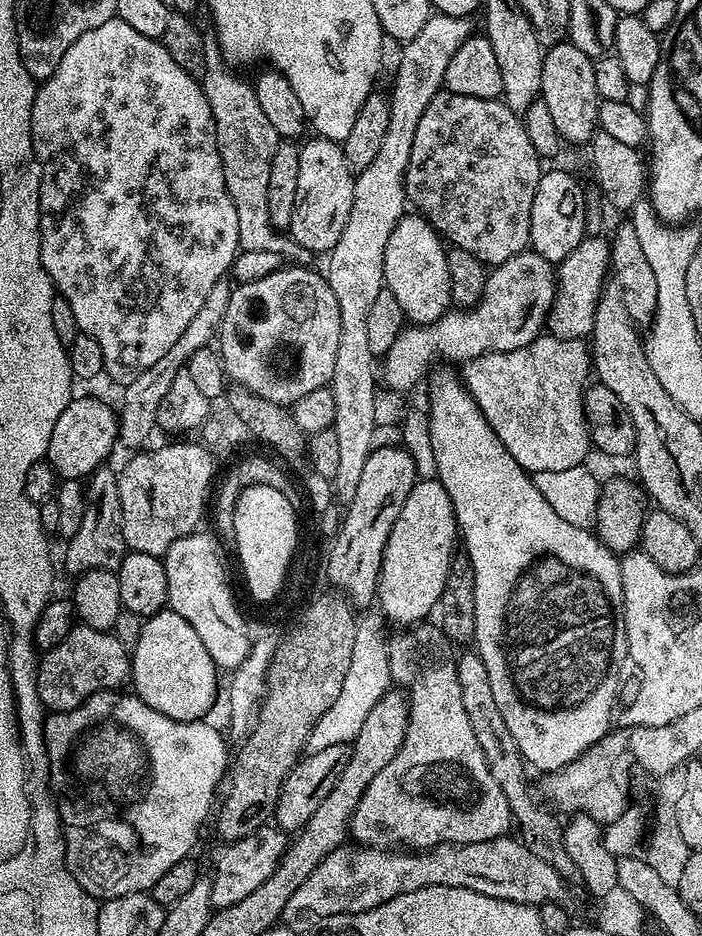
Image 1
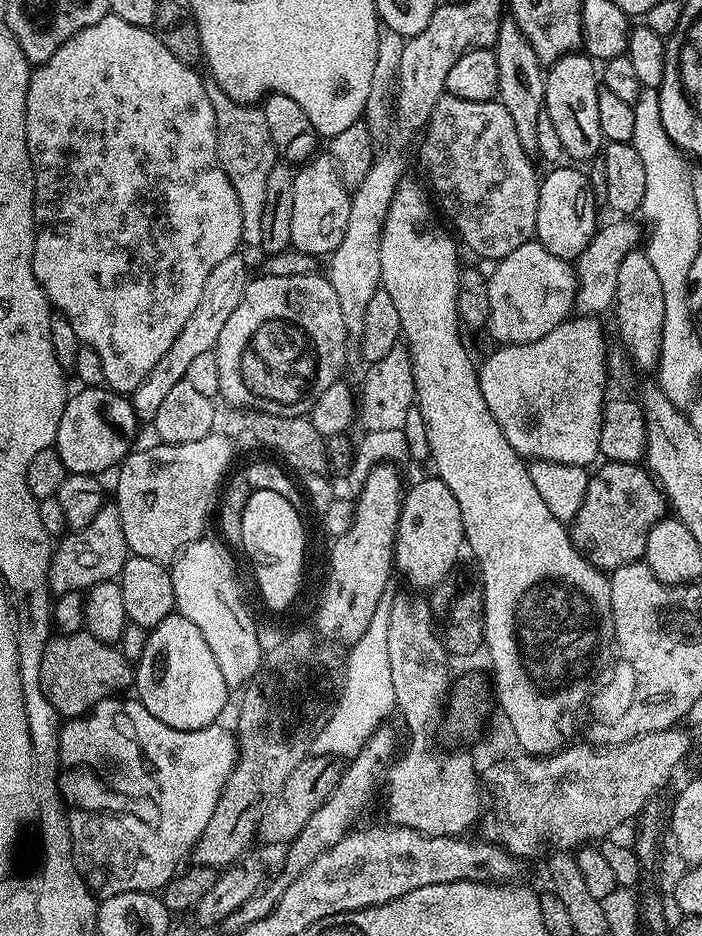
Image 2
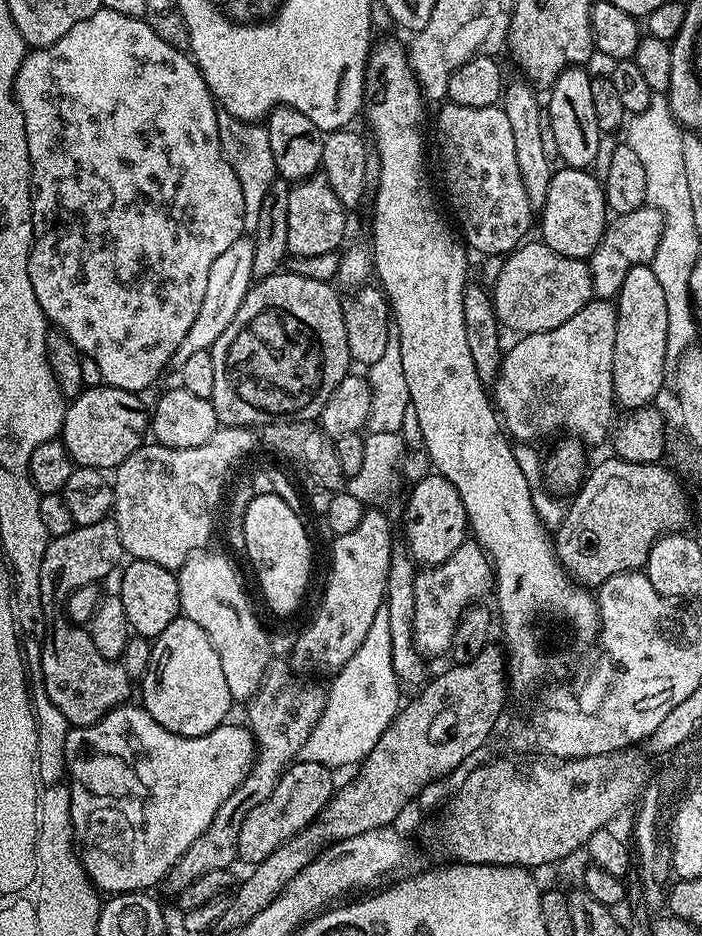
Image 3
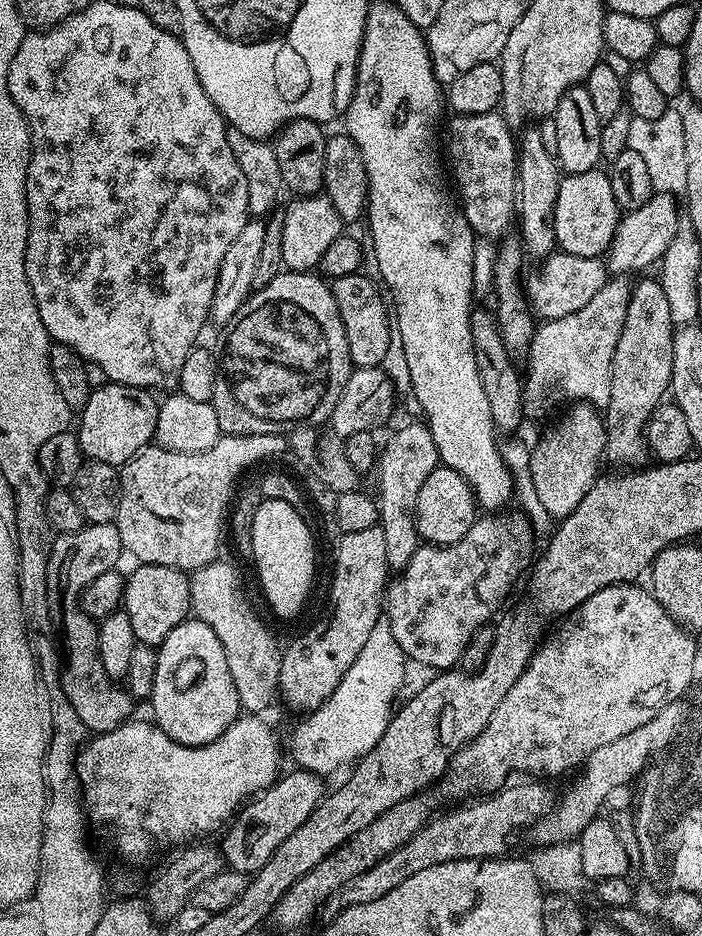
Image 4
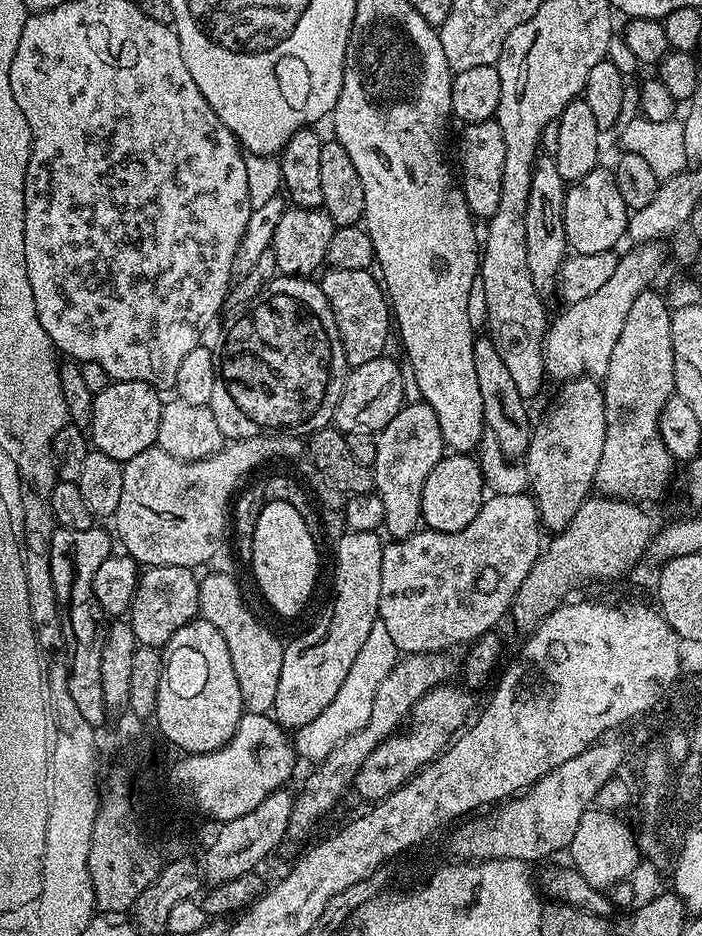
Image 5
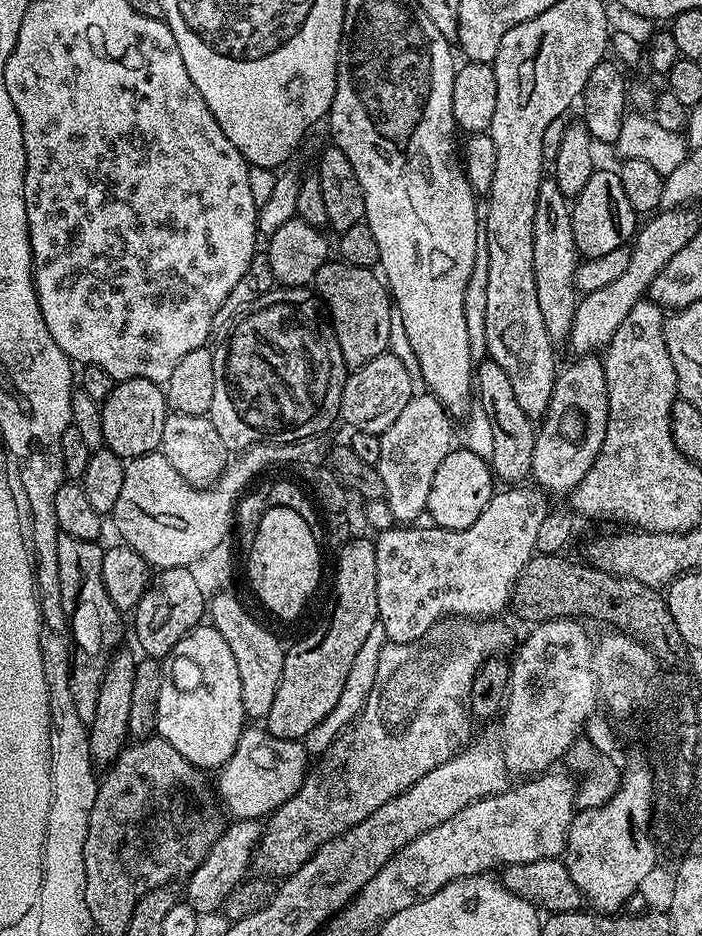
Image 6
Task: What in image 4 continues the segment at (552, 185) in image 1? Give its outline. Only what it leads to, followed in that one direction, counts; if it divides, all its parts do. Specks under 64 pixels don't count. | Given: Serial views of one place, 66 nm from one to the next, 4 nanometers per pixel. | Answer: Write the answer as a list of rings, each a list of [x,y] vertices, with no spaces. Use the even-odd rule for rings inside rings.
[[[599,167],[585,172],[570,172],[558,186],[558,200],[554,202],[554,234],[559,251],[578,258],[603,257],[612,244],[622,213],[614,202],[607,171]]]

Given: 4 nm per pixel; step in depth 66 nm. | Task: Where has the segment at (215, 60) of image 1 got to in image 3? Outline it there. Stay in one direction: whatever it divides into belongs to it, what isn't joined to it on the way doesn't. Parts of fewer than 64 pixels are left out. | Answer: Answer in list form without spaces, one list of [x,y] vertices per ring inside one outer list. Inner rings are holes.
[[[217,111],[216,117],[224,160],[230,162],[238,178],[238,186],[242,186],[244,230],[245,233],[251,234],[258,226],[258,210],[262,207],[262,198],[266,198],[270,186],[278,179],[274,166],[274,150],[270,150],[270,134],[263,123],[243,120],[230,112]]]

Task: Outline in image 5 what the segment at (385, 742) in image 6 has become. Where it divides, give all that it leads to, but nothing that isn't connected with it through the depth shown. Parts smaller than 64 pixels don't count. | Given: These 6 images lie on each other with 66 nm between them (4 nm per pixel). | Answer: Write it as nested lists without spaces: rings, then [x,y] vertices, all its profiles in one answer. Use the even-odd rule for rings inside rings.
[[[408,654],[397,659],[396,664],[378,686],[373,712],[364,728],[342,741],[325,760],[317,763],[311,769],[313,772],[309,774],[308,781],[304,784],[304,790],[292,802],[292,813],[287,833],[289,837],[310,835],[312,827],[319,820],[326,819],[335,810],[336,803],[353,787],[356,775],[366,757],[387,736],[393,735],[405,723],[412,707],[431,688],[439,688],[447,681],[444,679],[452,672],[452,664],[447,660],[448,658],[444,654]]]

